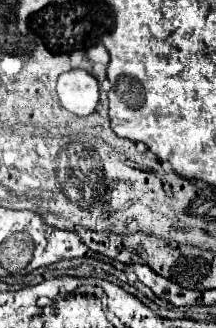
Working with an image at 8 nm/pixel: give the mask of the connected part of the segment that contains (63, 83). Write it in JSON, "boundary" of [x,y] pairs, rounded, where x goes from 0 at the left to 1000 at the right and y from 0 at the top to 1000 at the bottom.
{"boundary":[[[324,210],[269,241],[269,296],[296,332],[352,351],[417,351],[463,302],[454,247],[426,223],[389,210]]]}

